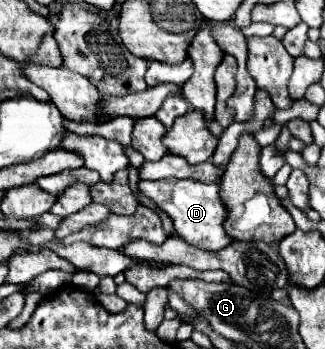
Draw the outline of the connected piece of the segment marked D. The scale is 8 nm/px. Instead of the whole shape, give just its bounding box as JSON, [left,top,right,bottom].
[140,180,232,250]

